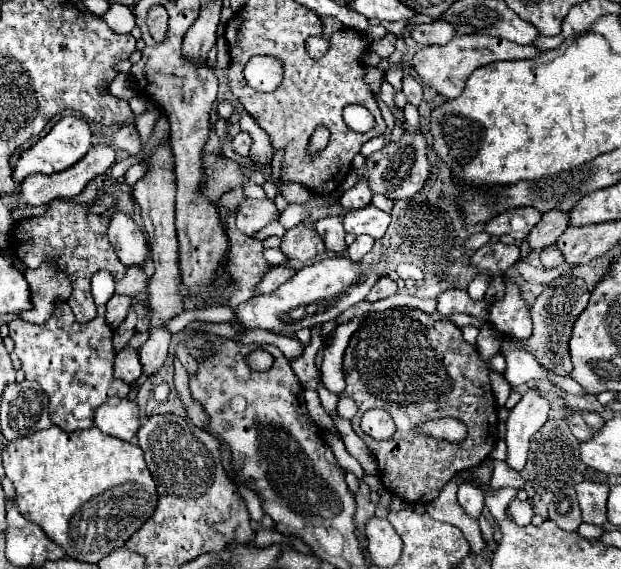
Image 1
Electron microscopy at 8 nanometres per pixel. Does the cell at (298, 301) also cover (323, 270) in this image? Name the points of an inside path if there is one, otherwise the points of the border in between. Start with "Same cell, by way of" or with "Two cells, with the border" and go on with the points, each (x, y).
Same cell, by way of (311, 294)

